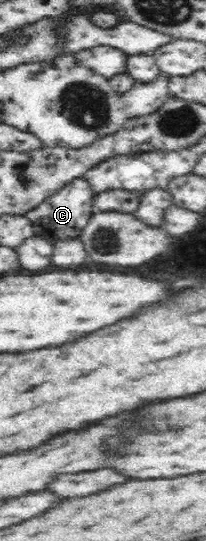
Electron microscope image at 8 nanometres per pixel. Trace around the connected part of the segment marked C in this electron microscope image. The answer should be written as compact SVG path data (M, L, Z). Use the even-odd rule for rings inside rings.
M80 176L78 179L72 179L56 193L44 199L38 207L32 208L30 212L26 213L26 216L34 223L34 233L48 237L52 243L70 237L78 238L83 227L88 223L89 217L95 212L93 208L95 194L90 182L84 176Z

